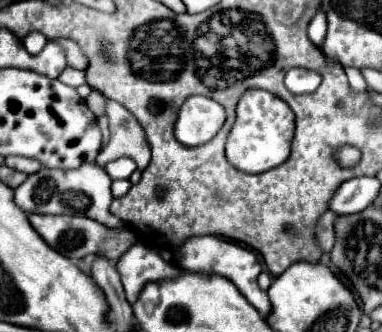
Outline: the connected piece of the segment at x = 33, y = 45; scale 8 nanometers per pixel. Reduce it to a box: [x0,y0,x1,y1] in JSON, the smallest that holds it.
[24,33,46,55]

